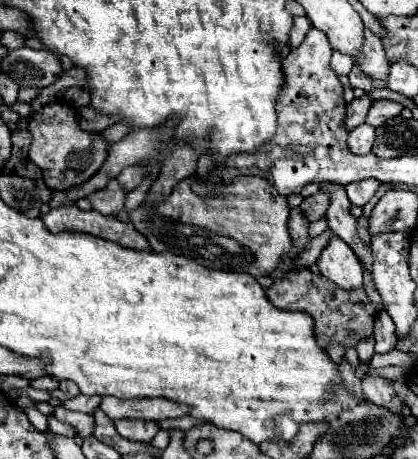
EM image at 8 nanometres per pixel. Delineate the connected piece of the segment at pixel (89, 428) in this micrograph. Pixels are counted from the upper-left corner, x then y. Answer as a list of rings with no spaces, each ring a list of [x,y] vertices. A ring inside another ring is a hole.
[[[57,406],[54,409],[53,416],[59,421],[71,425],[76,429],[78,435],[82,435],[82,439],[86,439],[94,433],[94,417],[88,415],[88,413],[71,411],[63,406]]]

